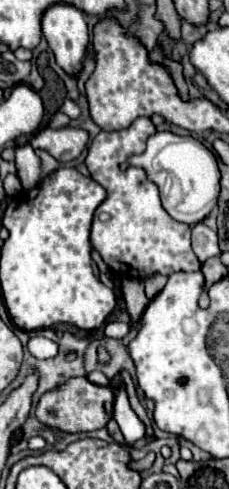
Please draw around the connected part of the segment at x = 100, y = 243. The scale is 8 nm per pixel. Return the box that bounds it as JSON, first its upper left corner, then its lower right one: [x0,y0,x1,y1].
[86,117,200,279]

